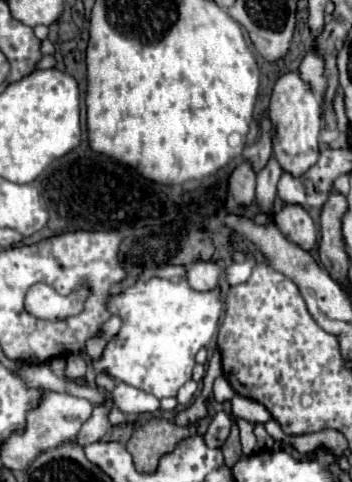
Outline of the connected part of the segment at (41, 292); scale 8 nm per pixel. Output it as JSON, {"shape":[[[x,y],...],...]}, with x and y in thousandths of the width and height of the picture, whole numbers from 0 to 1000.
{"shape":[[[94,589],[71,610],[71,643],[116,664],[185,664],[196,656],[219,656],[236,643],[207,610],[173,614],[156,598],[128,589]]]}

